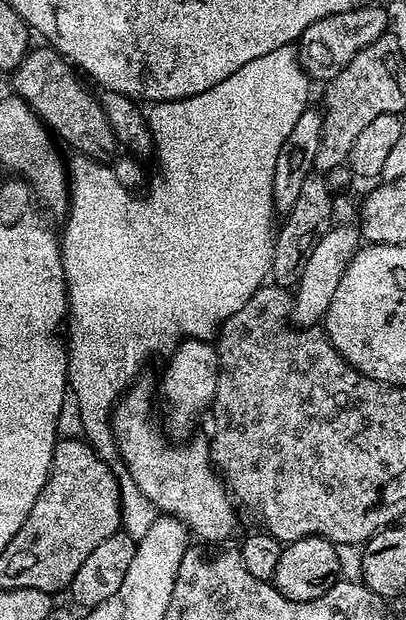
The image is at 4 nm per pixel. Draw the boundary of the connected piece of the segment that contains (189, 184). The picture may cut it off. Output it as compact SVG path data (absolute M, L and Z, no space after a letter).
M287 44L286 46L278 46L278 50L270 50L270 54L262 54L262 58L258 58L254 62L246 62L246 66L242 66L242 70L234 70L234 74L230 74L230 78L222 78L222 82L218 82L218 86L210 86L210 90L206 90L202 94L194 94L193 96L187 96L181 100L161 100L159 102L153 103L151 107L147 109L146 115L148 118L148 129L152 131L152 147L154 149L154 160L158 162L158 168L160 170L160 181L156 182L147 187L145 191L146 198L133 198L135 196L129 188L122 186L118 181L116 181L116 176L112 173L111 167L107 163L101 162L99 160L91 160L89 156L81 156L79 154L73 155L73 160L70 160L70 195L68 197L68 207L66 209L66 217L68 216L68 221L64 224L64 232L62 228L62 239L60 240L60 253L63 254L63 272L64 278L67 282L67 296L68 296L68 315L66 317L66 347L68 350L68 386L70 392L75 398L78 398L79 413L82 418L82 426L84 431L82 433L83 439L87 444L93 448L98 454L98 458L102 458L102 462L106 462L110 465L112 472L116 476L116 481L120 487L120 523L122 525L123 531L127 532L133 540L140 540L152 526L158 517L158 510L154 506L154 502L150 502L150 498L146 498L146 494L142 494L142 490L138 490L138 486L134 482L134 478L130 478L128 473L128 467L124 465L124 461L120 458L120 451L118 450L118 442L116 441L116 435L112 429L112 411L116 409L116 403L120 401L120 397L132 387L134 381L137 379L136 376L144 368L144 363L155 354L159 348L167 349L169 345L173 343L177 338L191 338L193 340L206 340L211 341L213 337L219 333L221 326L224 325L234 314L238 314L238 310L242 310L242 306L246 306L246 302L250 297L259 290L263 288L266 281L269 279L272 270L272 254L273 246L275 244L275 233L276 233L276 218L275 204L273 202L273 180L274 180L274 169L276 162L278 162L278 154L282 150L282 142L286 142L286 134L290 134L290 130L294 130L294 122L298 122L298 118L302 118L302 114L310 106L310 100L308 100L308 84L310 85L310 78L304 72L304 69L300 67L300 53L298 51L296 44Z

